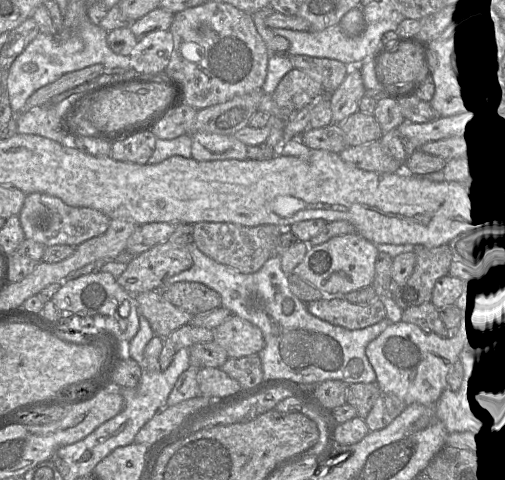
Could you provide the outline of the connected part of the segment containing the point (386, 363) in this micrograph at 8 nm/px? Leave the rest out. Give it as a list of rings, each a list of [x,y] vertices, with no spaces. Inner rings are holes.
[[[475,309],[464,310],[462,326],[453,337],[428,333],[404,321],[392,323],[366,347],[366,355],[374,368],[381,391],[400,398],[406,405],[435,405],[442,392],[452,386],[456,364],[467,353],[473,337],[481,327]]]

